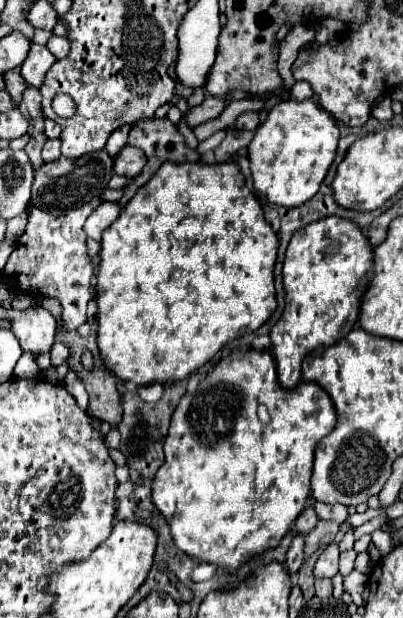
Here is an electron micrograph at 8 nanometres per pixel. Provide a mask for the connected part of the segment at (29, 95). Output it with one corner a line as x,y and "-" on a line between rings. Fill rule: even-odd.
27,87
23,93
23,101
19,105
19,111
23,113
25,119
29,119
29,137
31,137
31,147
25,147
25,153
29,155
33,167
41,167
41,149
47,141
47,135
43,133
43,111
41,111
41,93
39,89

